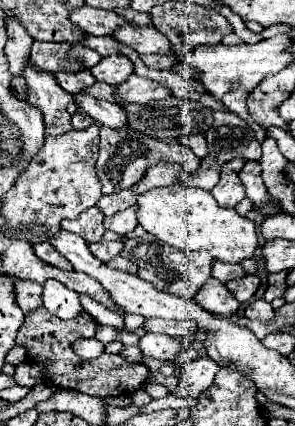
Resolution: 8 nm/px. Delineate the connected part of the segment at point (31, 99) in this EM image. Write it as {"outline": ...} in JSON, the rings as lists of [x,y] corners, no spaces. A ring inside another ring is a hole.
{"outline":[[[28,63],[24,71],[24,79],[28,83],[28,97],[26,103],[38,107],[44,115],[46,123],[46,137],[60,137],[68,133],[70,127],[70,113],[66,105],[72,101],[72,95],[62,91],[58,83],[54,83],[54,75],[38,73]]]}

